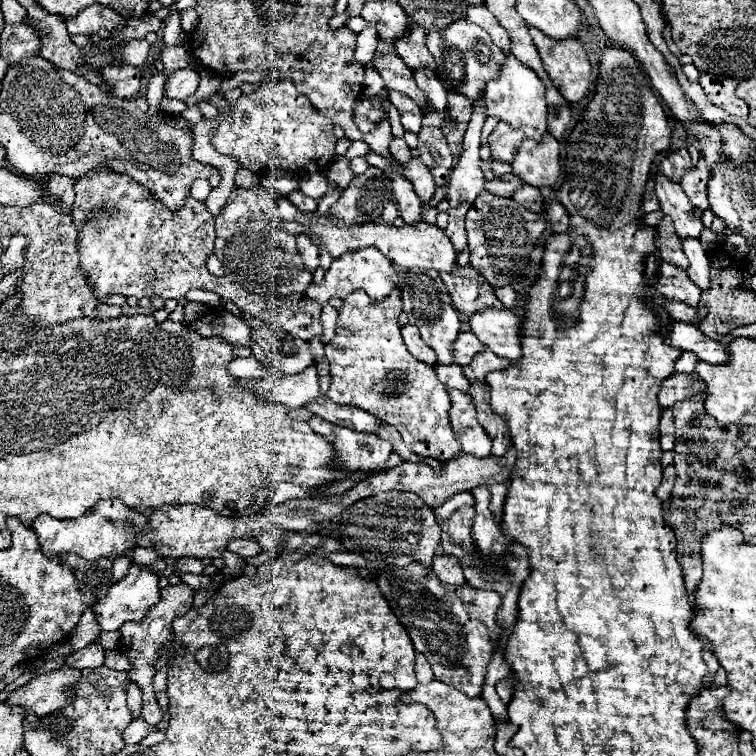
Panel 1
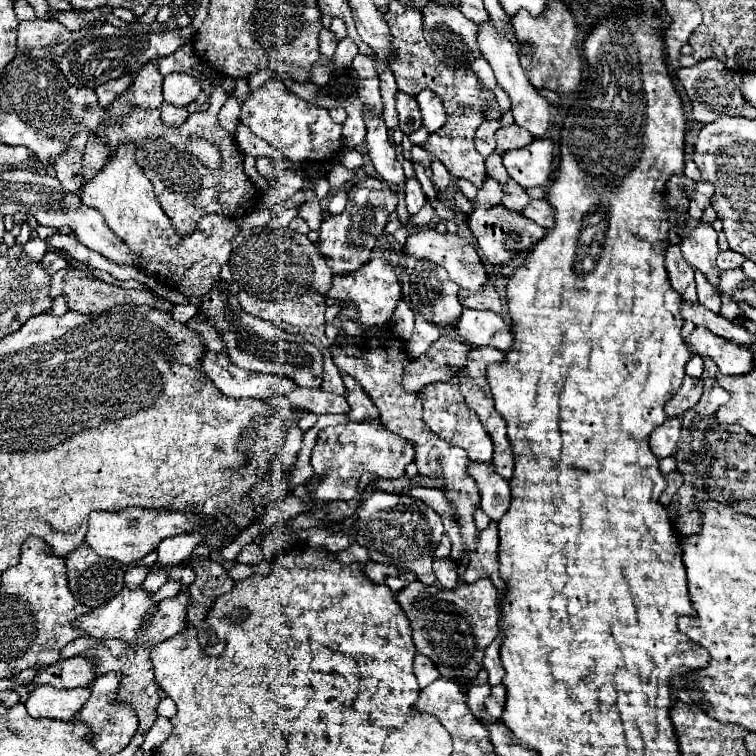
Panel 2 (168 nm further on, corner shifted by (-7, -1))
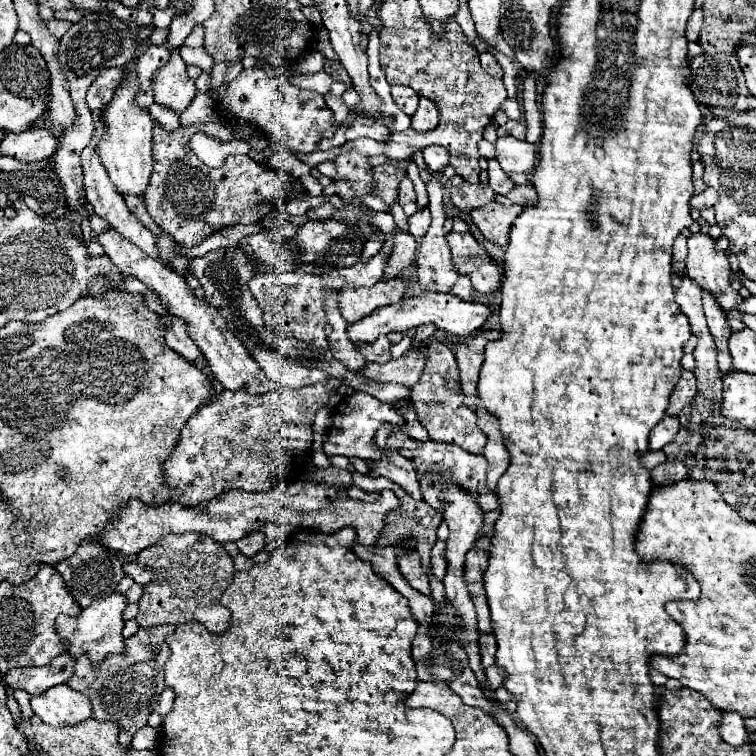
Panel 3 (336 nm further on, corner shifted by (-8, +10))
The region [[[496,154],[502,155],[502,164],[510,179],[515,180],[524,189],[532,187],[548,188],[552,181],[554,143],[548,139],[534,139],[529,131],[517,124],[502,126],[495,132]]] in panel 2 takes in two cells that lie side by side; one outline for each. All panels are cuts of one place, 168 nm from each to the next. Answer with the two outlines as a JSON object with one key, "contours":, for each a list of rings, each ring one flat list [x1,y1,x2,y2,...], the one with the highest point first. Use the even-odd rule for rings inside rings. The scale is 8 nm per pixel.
{"contours":[[[517,124,502,126,494,135,496,139,495,152,499,155,514,149,525,148,534,139,529,131,521,128]],[[533,139,525,148,518,148,502,154,502,164,510,179,515,180,524,189,532,187,548,188,552,181,552,166,554,160,554,143,548,139]]]}

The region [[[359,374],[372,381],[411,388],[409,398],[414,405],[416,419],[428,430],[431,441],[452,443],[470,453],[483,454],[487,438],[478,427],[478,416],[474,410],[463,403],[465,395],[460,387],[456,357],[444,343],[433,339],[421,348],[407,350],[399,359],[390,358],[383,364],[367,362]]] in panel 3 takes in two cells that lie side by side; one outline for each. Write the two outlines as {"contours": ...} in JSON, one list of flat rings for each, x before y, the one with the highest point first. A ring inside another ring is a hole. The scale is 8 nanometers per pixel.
{"contours":[[[427,342,429,349,428,362,424,367,419,383,411,388,409,398,416,411,416,419,428,430,431,441,452,443,459,445,465,451,483,454,487,438,478,427,478,416,473,409,469,409,463,398,465,395,460,385,459,369,453,351,444,343]],[[423,344,421,348,407,350,399,359,390,358,383,364,367,362,367,365,359,370,359,374,372,381,402,384,412,388,419,383,428,356,428,344]]]}

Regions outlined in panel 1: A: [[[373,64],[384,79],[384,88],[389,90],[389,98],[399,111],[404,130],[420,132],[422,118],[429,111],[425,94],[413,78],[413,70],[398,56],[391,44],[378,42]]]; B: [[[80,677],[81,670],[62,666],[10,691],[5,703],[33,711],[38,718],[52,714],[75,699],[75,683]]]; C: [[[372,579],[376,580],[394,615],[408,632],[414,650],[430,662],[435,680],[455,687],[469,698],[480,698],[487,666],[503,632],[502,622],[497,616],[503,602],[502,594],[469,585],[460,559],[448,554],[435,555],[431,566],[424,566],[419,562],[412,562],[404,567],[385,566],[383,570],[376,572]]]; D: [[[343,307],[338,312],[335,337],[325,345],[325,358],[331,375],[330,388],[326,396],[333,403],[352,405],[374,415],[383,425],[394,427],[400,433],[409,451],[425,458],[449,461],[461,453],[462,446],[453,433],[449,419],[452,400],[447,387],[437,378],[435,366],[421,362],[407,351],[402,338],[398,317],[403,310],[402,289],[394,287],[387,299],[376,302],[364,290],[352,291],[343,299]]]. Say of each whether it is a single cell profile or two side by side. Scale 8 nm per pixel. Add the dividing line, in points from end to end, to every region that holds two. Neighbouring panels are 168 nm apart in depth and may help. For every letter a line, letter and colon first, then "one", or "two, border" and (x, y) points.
A: two, border (389, 91), (398, 90), (406, 94), (424, 112)
B: one
C: two, border (431, 566), (433, 572), (442, 582), (453, 585), (466, 583)
D: one

